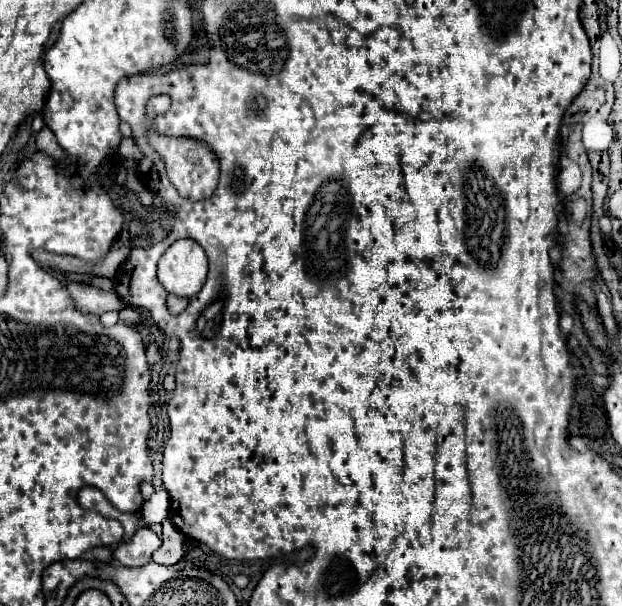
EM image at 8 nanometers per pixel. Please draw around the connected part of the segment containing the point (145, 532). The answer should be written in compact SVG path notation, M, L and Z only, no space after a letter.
M141 527L135 531L129 543L121 543L113 551L113 559L117 559L125 567L141 567L151 561L151 555L157 551L159 545L161 539L149 527Z

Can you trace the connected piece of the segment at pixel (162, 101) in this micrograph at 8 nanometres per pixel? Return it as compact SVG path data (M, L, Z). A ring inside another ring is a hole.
M155 95L147 101L147 119L155 121L159 115L163 115L171 105L171 97L169 95Z

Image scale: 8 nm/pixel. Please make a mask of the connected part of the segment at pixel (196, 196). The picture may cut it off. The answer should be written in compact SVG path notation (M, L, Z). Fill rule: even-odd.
M147 129L147 139L151 147L161 155L165 167L167 167L167 177L175 185L181 197L187 197L191 201L201 201L213 195L217 183L219 183L219 159L215 151L211 151L209 145L205 145L199 139L193 137L169 137L161 135L155 129Z

